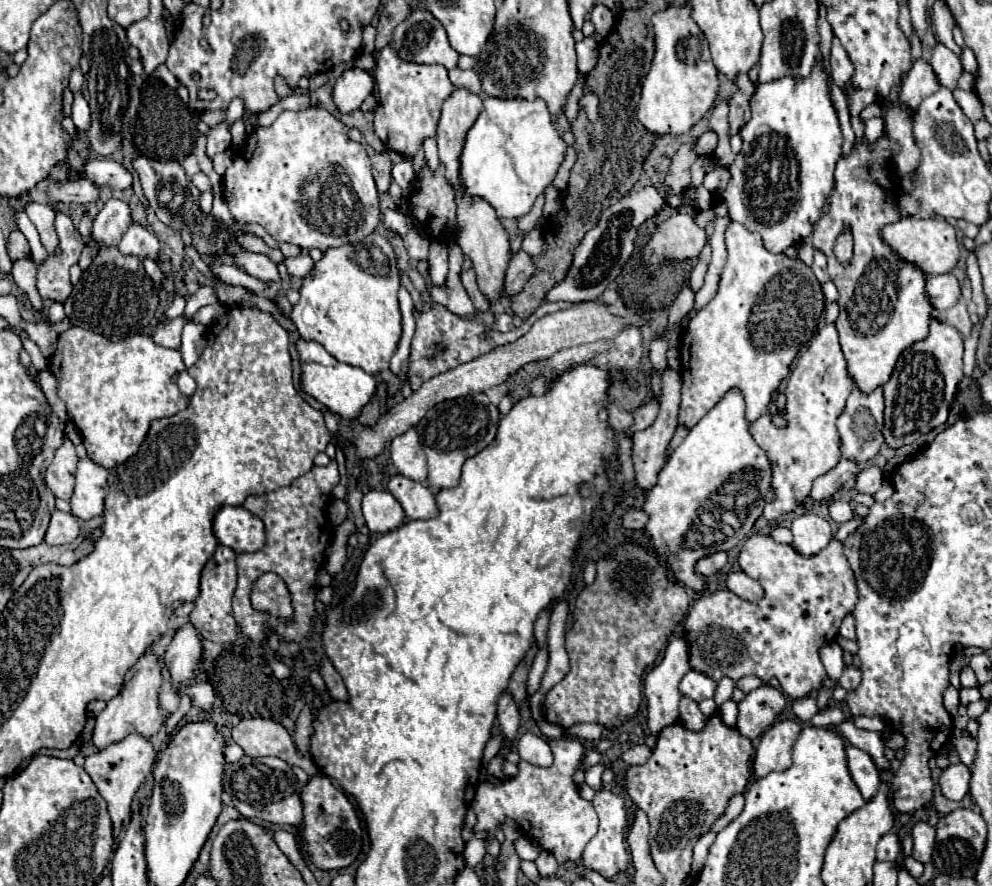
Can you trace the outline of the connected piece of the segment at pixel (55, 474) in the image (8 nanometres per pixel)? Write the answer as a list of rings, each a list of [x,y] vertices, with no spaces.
[[[64,439],[64,445],[54,453],[54,459],[44,475],[48,489],[60,497],[60,499],[70,499],[72,489],[74,489],[74,473],[76,473],[76,449],[72,441]]]

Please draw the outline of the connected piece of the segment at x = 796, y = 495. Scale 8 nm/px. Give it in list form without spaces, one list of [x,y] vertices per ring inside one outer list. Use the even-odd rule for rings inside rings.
[[[826,323],[798,353],[798,363],[792,367],[786,385],[786,407],[780,413],[788,425],[776,427],[771,416],[763,414],[750,425],[750,435],[766,451],[772,465],[774,501],[766,503],[764,517],[774,523],[782,515],[794,511],[810,495],[814,479],[828,473],[840,461],[840,447],[836,435],[836,419],[852,393],[852,379],[848,379],[844,355],[838,345],[834,323]]]

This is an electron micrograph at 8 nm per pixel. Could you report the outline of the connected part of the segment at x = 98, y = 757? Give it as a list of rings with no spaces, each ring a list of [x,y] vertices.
[[[128,735],[128,739],[122,739],[120,743],[114,743],[112,747],[106,747],[104,751],[98,751],[86,759],[84,769],[92,777],[102,799],[108,803],[108,813],[112,817],[114,831],[120,831],[124,821],[128,821],[132,797],[144,783],[144,779],[150,775],[154,759],[156,753],[152,749],[152,743],[146,741],[142,735]]]

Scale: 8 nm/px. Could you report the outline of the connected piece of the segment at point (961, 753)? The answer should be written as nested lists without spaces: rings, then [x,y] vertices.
[[[954,731],[950,743],[956,747],[960,761],[962,761],[966,767],[972,767],[972,765],[974,765],[974,759],[976,759],[976,741],[974,741],[972,737],[964,737],[964,735],[960,735],[958,731]]]

